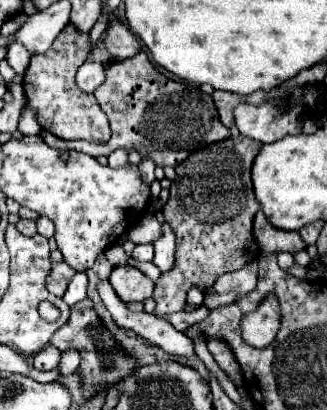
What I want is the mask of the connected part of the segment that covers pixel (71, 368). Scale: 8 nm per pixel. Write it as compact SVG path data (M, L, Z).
M69 348L67 352L63 352L61 364L59 364L59 368L61 368L61 374L63 374L63 376L67 376L67 374L75 372L75 370L79 368L79 362L81 362L81 356L79 356L79 352L73 352L73 348Z

